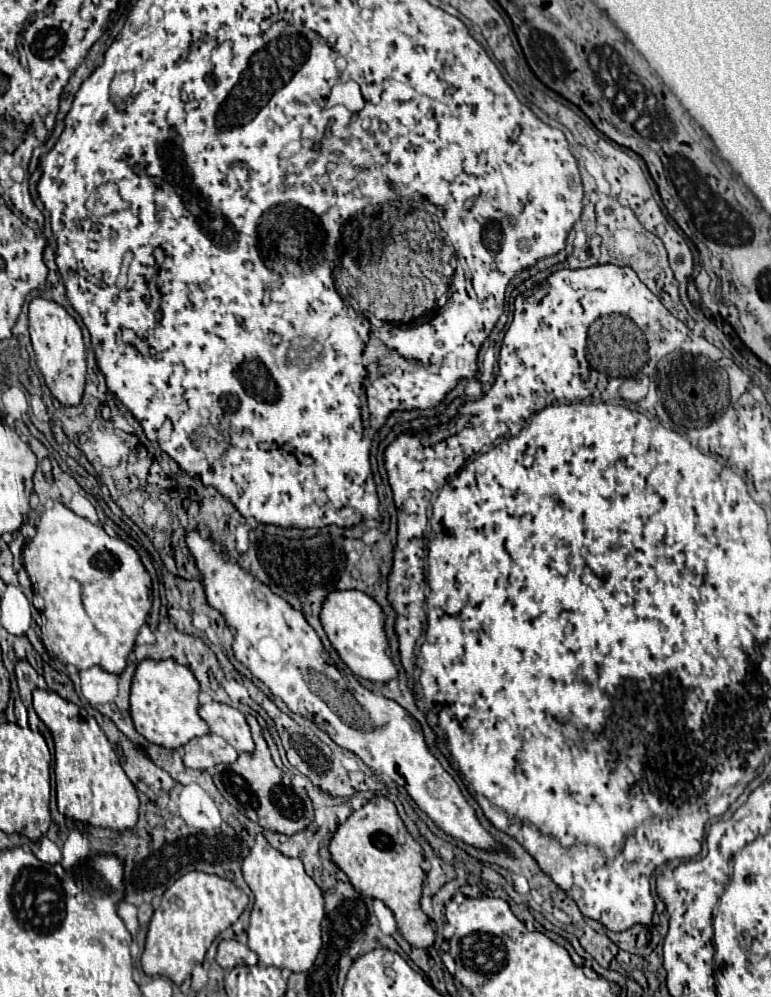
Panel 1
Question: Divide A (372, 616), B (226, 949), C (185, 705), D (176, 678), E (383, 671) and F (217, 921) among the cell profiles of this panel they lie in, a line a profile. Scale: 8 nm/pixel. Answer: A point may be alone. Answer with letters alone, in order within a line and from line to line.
A E
B
C D
F

